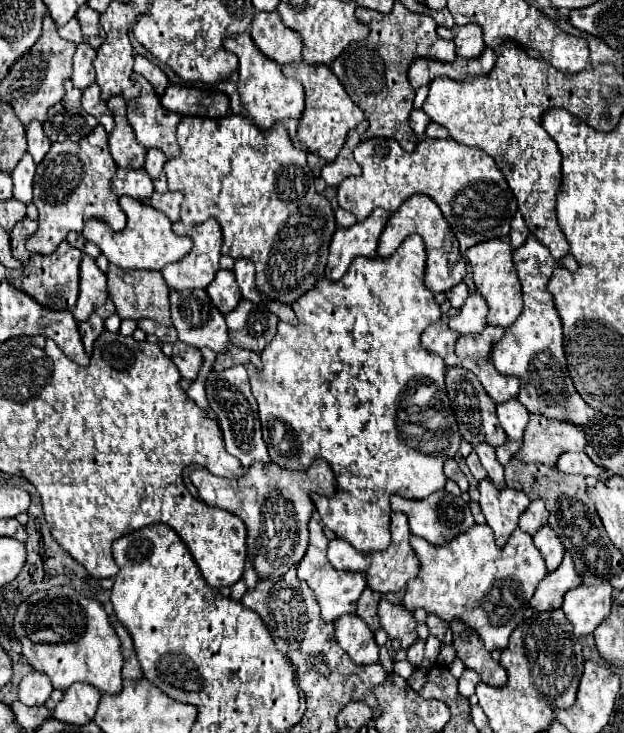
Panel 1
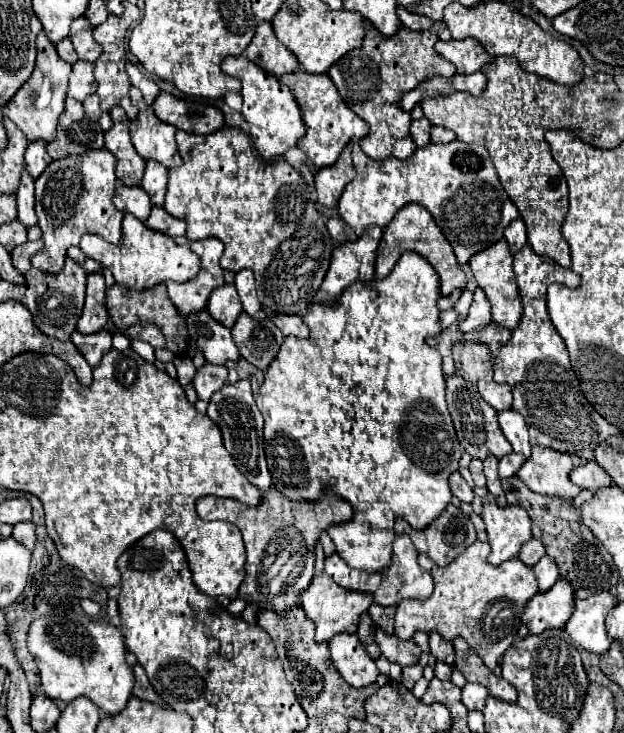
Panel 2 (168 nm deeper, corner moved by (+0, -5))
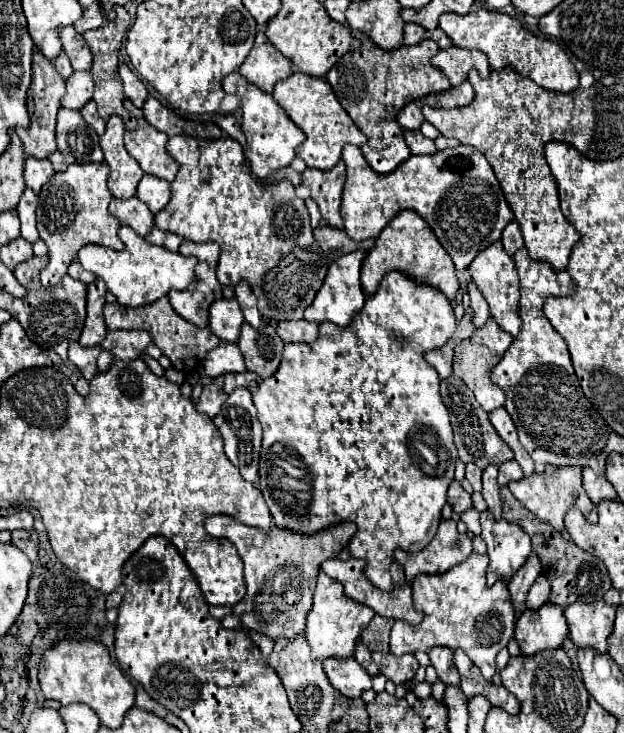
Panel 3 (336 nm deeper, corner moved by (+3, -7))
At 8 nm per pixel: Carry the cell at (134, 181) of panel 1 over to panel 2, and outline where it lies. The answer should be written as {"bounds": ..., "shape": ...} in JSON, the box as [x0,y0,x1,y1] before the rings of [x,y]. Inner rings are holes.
{"bounds":[113,186,151,220],"shape":[[[119,186],[115,196],[113,196],[113,204],[121,210],[121,212],[129,212],[133,216],[137,216],[139,220],[145,220],[151,212],[151,200],[149,194],[141,188],[141,186]]]}

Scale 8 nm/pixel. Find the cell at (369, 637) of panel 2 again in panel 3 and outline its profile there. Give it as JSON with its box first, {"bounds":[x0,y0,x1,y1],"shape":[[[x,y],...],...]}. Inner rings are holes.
{"bounds":[354,642,380,676],"shape":[[[356,642],[356,654],[354,654],[356,662],[370,674],[370,676],[378,676],[380,670],[378,666],[372,662],[372,656],[370,656],[370,650],[362,644],[362,642]]]}

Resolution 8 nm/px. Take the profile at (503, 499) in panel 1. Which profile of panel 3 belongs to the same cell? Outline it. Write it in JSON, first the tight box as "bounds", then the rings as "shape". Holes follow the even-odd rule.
{"bounds":[480,510,532,586],"shape":[[[488,510],[480,514],[482,538],[488,546],[488,586],[502,580],[508,584],[512,576],[526,564],[532,554],[530,538],[524,530],[504,520],[494,520]]]}

